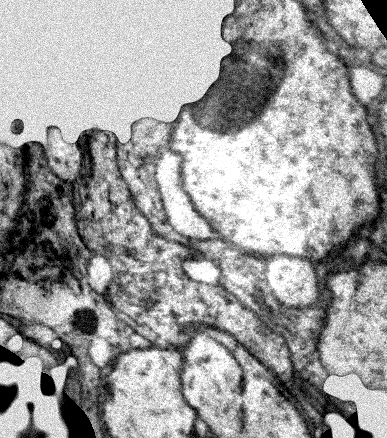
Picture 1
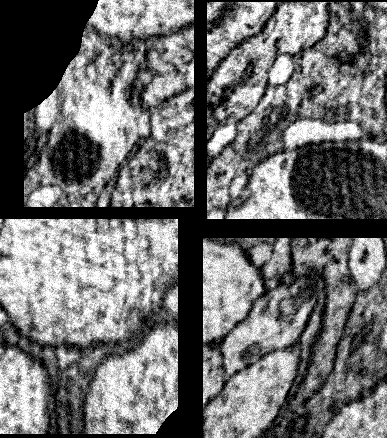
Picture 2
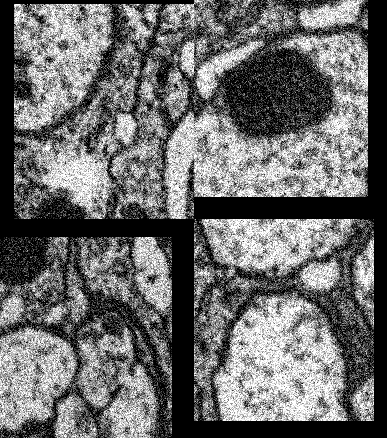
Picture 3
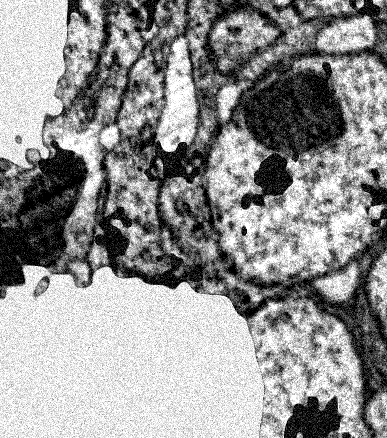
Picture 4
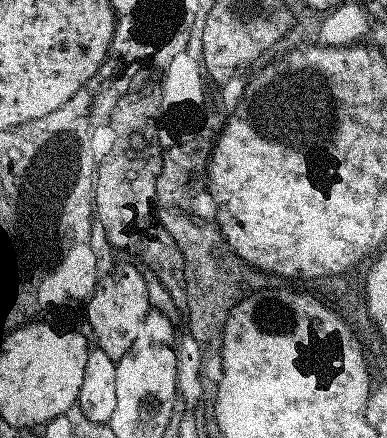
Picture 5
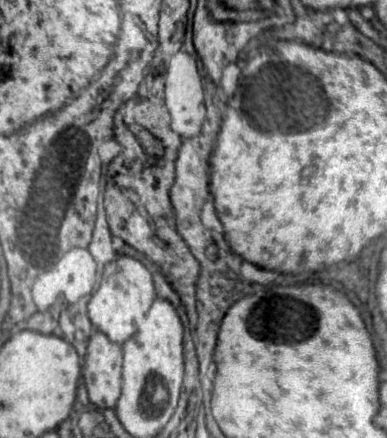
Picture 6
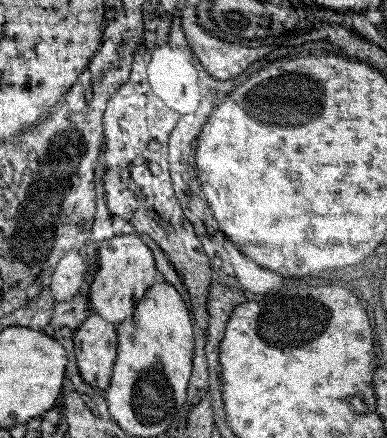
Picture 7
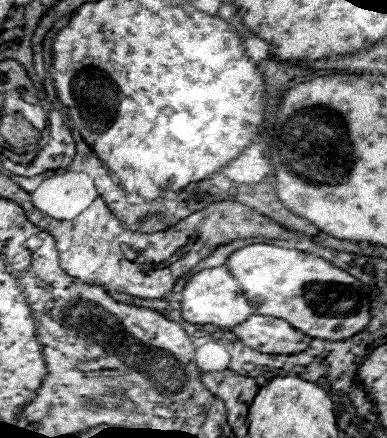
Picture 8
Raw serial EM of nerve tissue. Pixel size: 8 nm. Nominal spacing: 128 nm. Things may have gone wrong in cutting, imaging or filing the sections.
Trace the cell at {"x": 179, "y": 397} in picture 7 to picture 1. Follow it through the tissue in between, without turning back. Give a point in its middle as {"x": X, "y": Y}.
{"x": 272, "y": 426}

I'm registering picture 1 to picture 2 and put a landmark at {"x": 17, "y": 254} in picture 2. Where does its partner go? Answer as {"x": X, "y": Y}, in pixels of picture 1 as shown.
{"x": 234, "y": 207}

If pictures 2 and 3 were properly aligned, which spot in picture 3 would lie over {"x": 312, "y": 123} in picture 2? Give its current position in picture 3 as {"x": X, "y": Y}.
{"x": 220, "y": 58}

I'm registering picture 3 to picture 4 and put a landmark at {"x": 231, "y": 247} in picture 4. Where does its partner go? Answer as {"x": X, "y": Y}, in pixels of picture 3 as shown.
{"x": 218, "y": 229}

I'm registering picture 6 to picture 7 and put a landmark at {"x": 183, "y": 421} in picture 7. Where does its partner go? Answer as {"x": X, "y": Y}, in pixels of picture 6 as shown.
{"x": 179, "y": 406}

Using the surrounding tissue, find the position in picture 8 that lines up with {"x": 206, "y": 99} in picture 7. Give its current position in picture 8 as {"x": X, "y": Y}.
{"x": 94, "y": 170}

